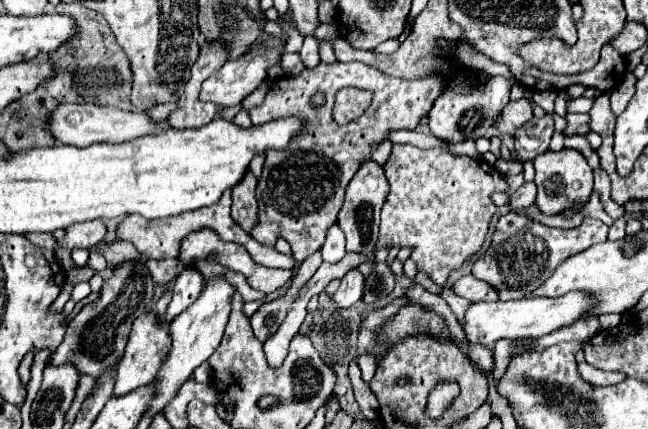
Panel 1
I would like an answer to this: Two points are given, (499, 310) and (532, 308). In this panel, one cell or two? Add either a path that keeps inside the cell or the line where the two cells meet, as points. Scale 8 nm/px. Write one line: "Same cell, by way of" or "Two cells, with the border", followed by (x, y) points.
Same cell, by way of (515, 317)

